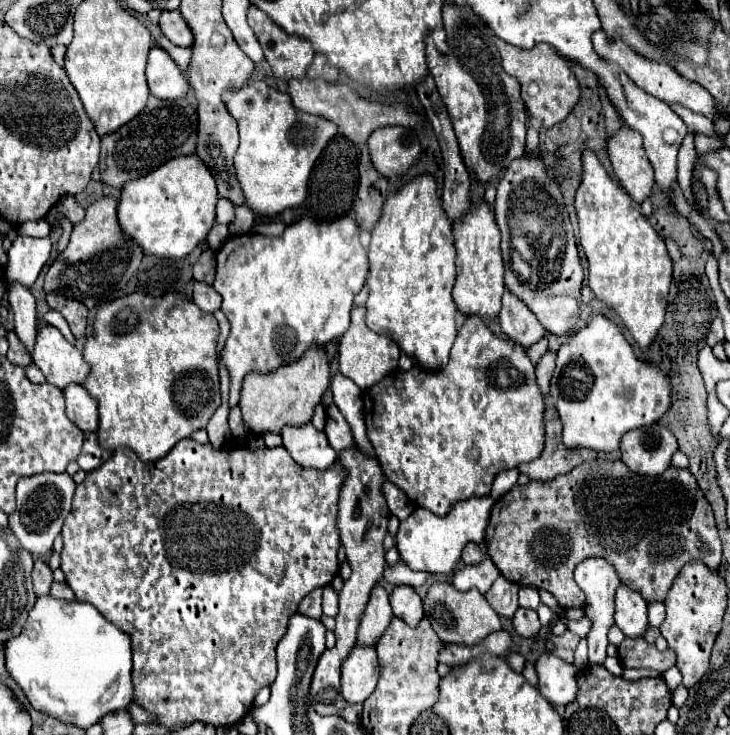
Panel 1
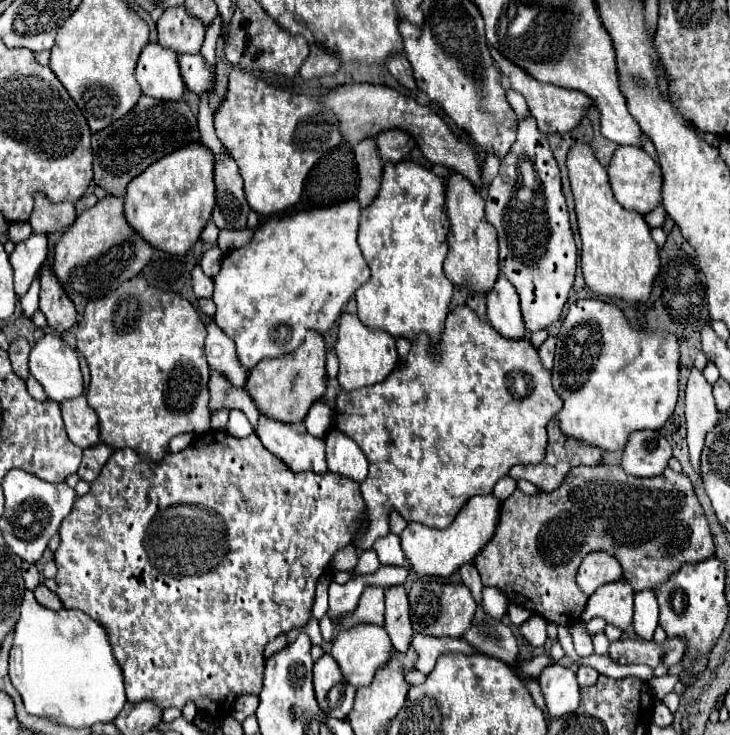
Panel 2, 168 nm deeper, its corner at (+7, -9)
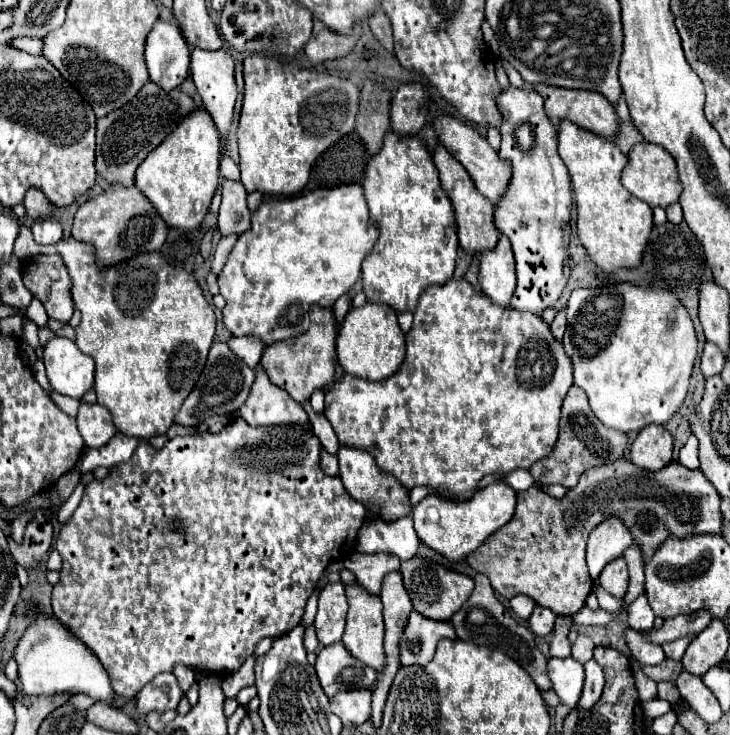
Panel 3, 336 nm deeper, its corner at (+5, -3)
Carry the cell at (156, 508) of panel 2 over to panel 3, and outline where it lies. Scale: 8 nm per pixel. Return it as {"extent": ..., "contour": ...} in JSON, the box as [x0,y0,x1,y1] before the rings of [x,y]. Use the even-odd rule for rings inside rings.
{"extent":[53,418,367,698],"contour":[[[235,418],[219,434],[175,436],[161,450],[155,450],[141,440],[135,454],[127,462],[115,466],[107,478],[87,484],[81,504],[61,526],[57,536],[57,552],[63,558],[63,568],[61,580],[53,588],[53,612],[57,620],[79,640],[83,640],[101,660],[109,674],[111,688],[117,694],[133,698],[149,680],[153,680],[153,676],[171,672],[175,662],[201,668],[209,674],[227,674],[227,670],[237,672],[237,668],[253,654],[259,640],[277,638],[299,626],[305,604],[315,590],[321,572],[325,572],[333,560],[341,560],[353,552],[357,532],[367,516],[365,506],[357,504],[345,492],[341,478],[327,476],[321,470],[321,450],[323,446],[319,438],[305,426],[253,428],[245,424],[245,420]]]}

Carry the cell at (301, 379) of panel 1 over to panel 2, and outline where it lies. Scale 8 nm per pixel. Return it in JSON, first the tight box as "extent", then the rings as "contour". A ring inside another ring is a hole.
{"extent":[245,332,325,422],"contour":[[[307,332],[307,338],[295,354],[285,354],[283,358],[269,358],[259,362],[249,370],[245,390],[253,398],[257,410],[277,422],[303,422],[313,402],[325,394],[325,342],[321,334]]]}

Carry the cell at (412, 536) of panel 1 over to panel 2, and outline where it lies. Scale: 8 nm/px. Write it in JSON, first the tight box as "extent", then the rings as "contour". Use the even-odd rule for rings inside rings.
{"extent":[401,494,499,578],"contour":[[[493,494],[475,496],[463,506],[463,510],[459,510],[453,524],[443,530],[431,530],[419,522],[409,522],[401,532],[401,548],[419,578],[423,576],[445,578],[451,576],[455,570],[459,570],[461,564],[473,562],[479,550],[493,536],[497,520],[499,520],[499,500]]]}

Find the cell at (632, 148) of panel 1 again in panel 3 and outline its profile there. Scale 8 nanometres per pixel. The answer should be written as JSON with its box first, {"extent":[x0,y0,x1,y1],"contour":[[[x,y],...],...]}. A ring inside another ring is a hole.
{"extent":[621,142,681,208],"contour":[[[641,142],[641,144],[633,146],[633,150],[629,152],[629,164],[623,170],[621,182],[633,196],[641,198],[643,202],[647,202],[651,206],[667,208],[667,206],[675,204],[681,196],[681,182],[677,176],[675,158],[665,148],[661,148],[657,144],[649,144],[649,142]]]}

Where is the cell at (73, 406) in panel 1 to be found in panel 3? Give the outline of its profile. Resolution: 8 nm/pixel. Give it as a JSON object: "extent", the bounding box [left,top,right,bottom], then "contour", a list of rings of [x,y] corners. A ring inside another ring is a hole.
{"extent":[77,404,117,448],"contour":[[[83,404],[77,414],[77,428],[87,446],[97,448],[105,446],[117,432],[113,424],[113,416],[105,406],[99,404]]]}

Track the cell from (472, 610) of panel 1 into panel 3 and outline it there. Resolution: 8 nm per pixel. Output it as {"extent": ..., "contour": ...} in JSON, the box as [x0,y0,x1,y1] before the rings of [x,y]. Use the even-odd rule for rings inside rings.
{"extent":[399,556,473,620],"contour":[[[417,556],[401,562],[399,572],[401,572],[403,584],[411,596],[413,608],[433,620],[449,620],[473,592],[473,578],[459,574],[455,570],[447,570],[435,562],[429,562],[429,560],[417,558]]]}

